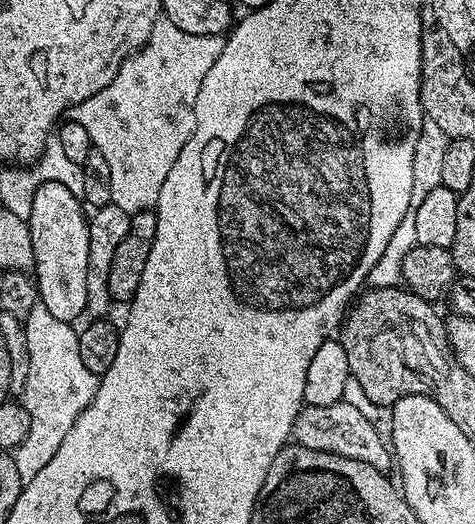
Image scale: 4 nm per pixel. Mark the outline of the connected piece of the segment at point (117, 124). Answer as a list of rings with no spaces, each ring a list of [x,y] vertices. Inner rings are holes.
[[[160,19],[143,48],[121,63],[113,83],[70,110],[70,120],[83,124],[93,148],[105,155],[109,179],[113,179],[111,204],[121,211],[154,210],[159,202],[161,183],[193,135],[197,91],[221,55],[223,43],[222,36],[189,35],[181,27],[173,27],[171,21]]]

